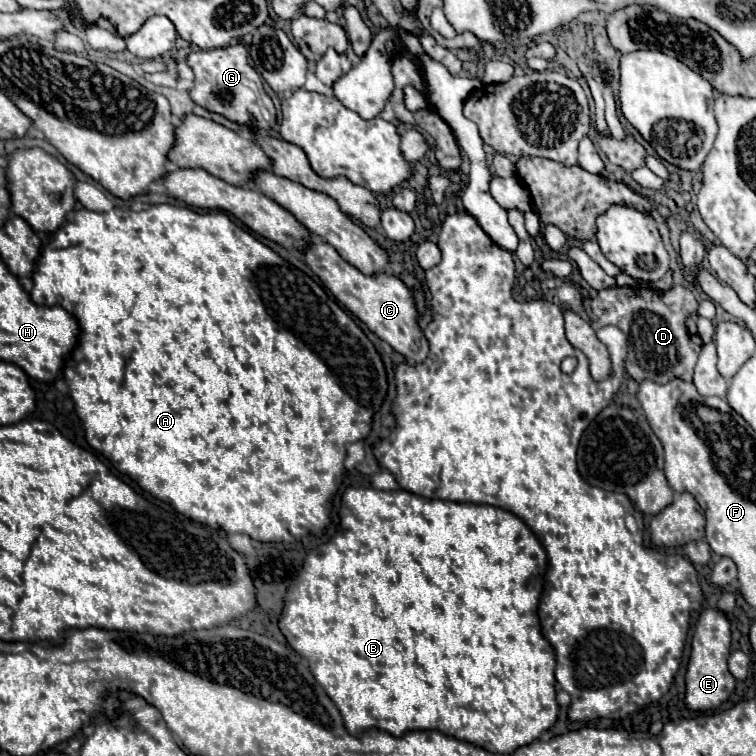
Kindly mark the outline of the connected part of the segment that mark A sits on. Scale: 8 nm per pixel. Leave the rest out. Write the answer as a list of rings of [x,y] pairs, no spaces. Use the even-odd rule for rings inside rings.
[[[156,204],[140,212],[122,208],[110,212],[80,208],[70,212],[36,258],[32,282],[30,300],[34,304],[60,306],[78,320],[80,336],[64,364],[64,382],[82,420],[86,442],[104,454],[118,472],[128,474],[144,492],[170,504],[186,518],[226,534],[242,532],[258,542],[292,542],[308,532],[322,534],[326,530],[330,502],[344,474],[346,446],[368,436],[372,416],[380,410],[388,384],[372,342],[308,274],[258,242],[224,212],[198,214],[182,206]]]

